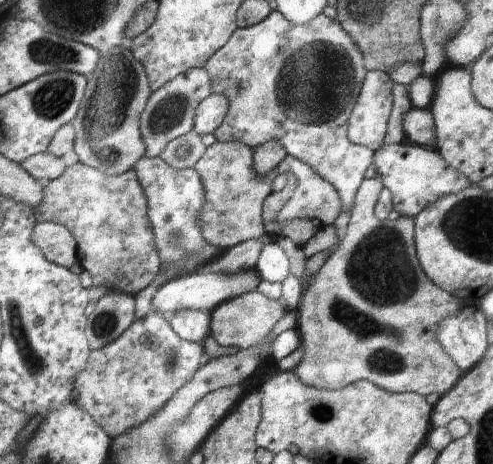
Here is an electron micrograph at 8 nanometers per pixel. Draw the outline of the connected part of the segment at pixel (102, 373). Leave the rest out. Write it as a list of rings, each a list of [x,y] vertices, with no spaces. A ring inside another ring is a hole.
[[[151,309],[144,319],[134,320],[128,331],[104,349],[91,349],[88,367],[78,379],[80,405],[94,417],[110,434],[110,437],[122,436],[144,421],[153,417],[200,369],[202,344],[186,341],[174,333],[167,317]]]

